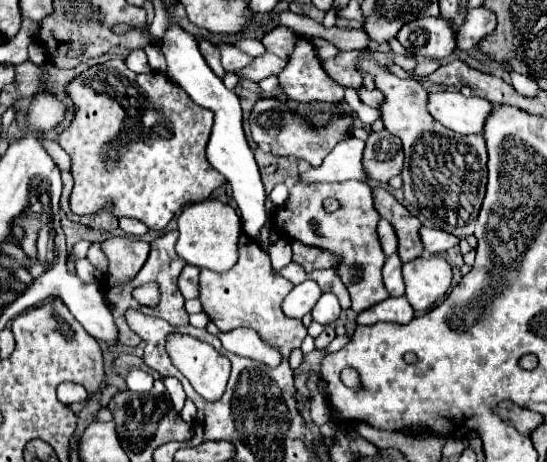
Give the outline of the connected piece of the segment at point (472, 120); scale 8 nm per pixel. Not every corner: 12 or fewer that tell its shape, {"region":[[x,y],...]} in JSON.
{"region":[[459,91],[429,93],[427,111],[461,135],[481,133],[491,103]]}

